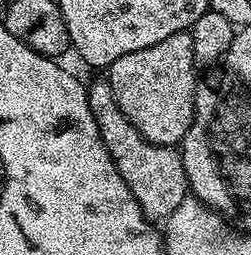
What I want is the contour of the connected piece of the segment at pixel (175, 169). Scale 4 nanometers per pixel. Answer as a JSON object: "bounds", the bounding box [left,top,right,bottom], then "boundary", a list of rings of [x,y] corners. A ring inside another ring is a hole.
{"bounds":[86,79,188,222],"boundary":[[[109,79],[89,81],[86,97],[88,106],[96,118],[100,138],[104,138],[104,146],[108,146],[108,154],[112,158],[112,162],[116,166],[116,170],[120,170],[120,178],[124,178],[124,182],[128,182],[128,190],[132,190],[140,210],[151,222],[165,222],[188,197],[186,171],[181,151],[177,147],[169,148],[148,143],[140,134],[140,130],[136,130],[136,126],[132,126],[132,122],[128,122],[128,118],[124,118],[124,114],[112,94]]]}

